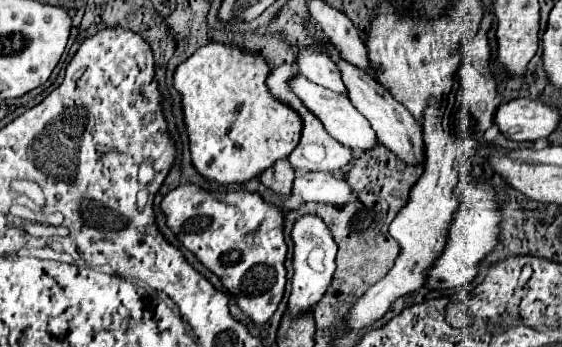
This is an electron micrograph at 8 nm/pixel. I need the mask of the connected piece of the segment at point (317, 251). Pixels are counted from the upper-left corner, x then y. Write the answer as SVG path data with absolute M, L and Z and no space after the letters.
M305 213L301 215L291 229L291 239L293 239L293 269L295 275L291 279L291 297L289 297L289 305L291 305L291 313L297 315L301 311L309 311L315 307L315 303L319 301L319 297L323 297L323 293L327 291L333 271L335 271L335 255L337 255L337 245L331 237L331 231L327 227L327 223L317 215L317 213Z

